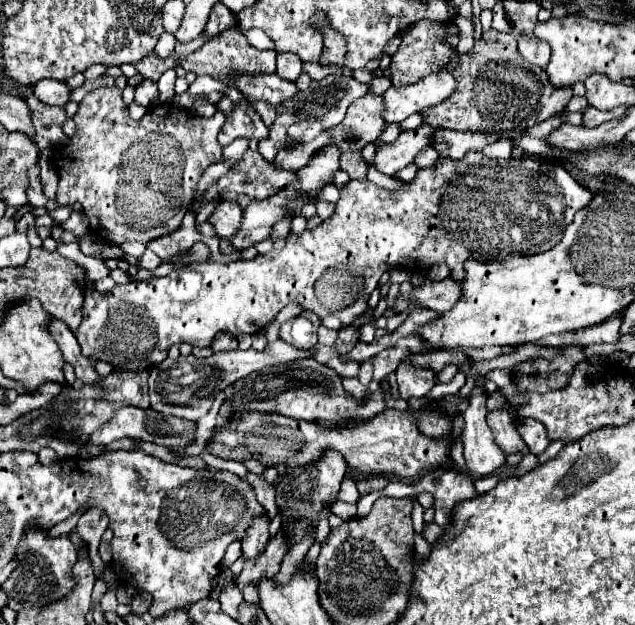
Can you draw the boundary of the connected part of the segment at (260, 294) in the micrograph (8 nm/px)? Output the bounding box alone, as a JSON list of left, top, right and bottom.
[76,151,594,369]

